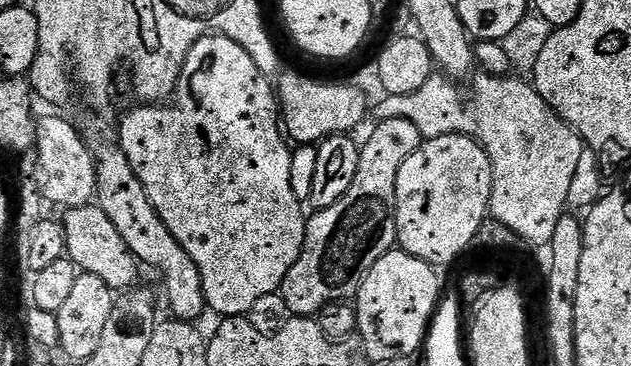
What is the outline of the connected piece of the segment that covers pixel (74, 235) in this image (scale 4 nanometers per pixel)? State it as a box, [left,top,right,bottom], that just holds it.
[64,205,139,289]

